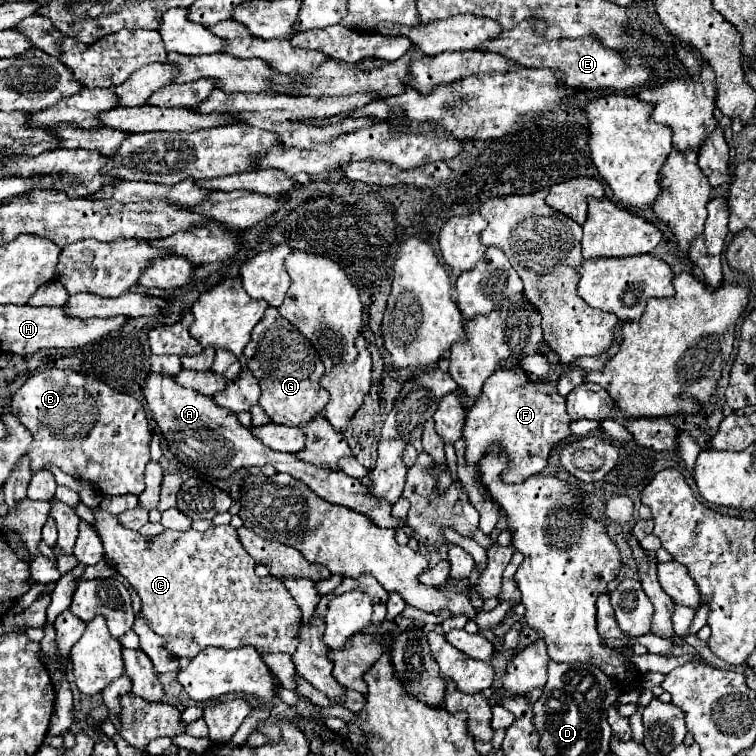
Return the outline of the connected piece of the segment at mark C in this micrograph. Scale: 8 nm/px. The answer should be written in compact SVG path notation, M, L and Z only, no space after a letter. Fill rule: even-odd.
M100 506L94 508L94 518L94 528L102 540L106 556L114 562L116 570L136 588L142 600L142 618L146 618L152 630L166 640L166 648L174 656L194 658L208 646L226 650L254 646L262 656L272 652L292 654L292 650L296 650L296 622L300 622L302 616L298 604L278 578L260 578L254 574L254 560L240 546L236 530L230 524L212 526L206 532L164 530L160 536L146 538L140 532L122 526L116 514L110 514Z

